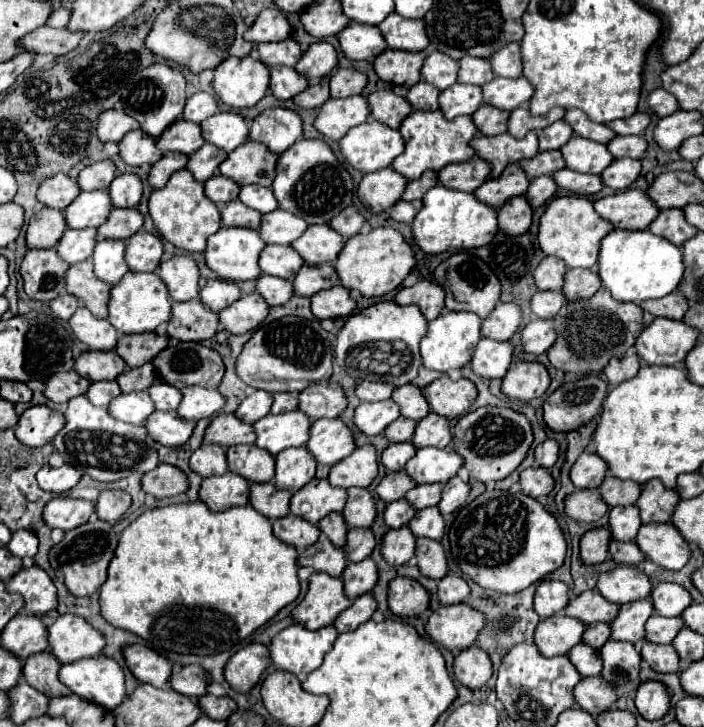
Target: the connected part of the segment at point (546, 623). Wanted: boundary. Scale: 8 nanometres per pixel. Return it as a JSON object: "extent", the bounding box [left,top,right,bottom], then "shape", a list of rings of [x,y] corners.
{"extent":[535,614,585,656],"shape":[[[555,614],[539,622],[535,632],[535,644],[545,656],[567,654],[573,646],[581,642],[585,624],[567,614]]]}

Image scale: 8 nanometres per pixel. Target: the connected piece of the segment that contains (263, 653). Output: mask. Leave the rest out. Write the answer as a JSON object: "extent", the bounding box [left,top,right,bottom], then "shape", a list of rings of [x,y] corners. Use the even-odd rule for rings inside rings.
{"extent":[225,644,271,692],"shape":[[[247,644],[225,666],[225,678],[237,692],[249,692],[259,680],[265,668],[271,664],[271,654],[265,644]]]}

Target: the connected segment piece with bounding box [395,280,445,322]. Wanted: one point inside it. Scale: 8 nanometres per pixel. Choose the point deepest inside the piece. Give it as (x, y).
(427, 294)

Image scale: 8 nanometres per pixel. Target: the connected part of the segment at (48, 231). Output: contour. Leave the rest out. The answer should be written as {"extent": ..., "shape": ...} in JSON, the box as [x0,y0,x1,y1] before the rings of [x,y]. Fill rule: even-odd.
{"extent":[27,208,67,248],"shape":[[[41,208],[29,222],[27,246],[29,248],[53,248],[67,230],[65,212],[55,208]]]}

